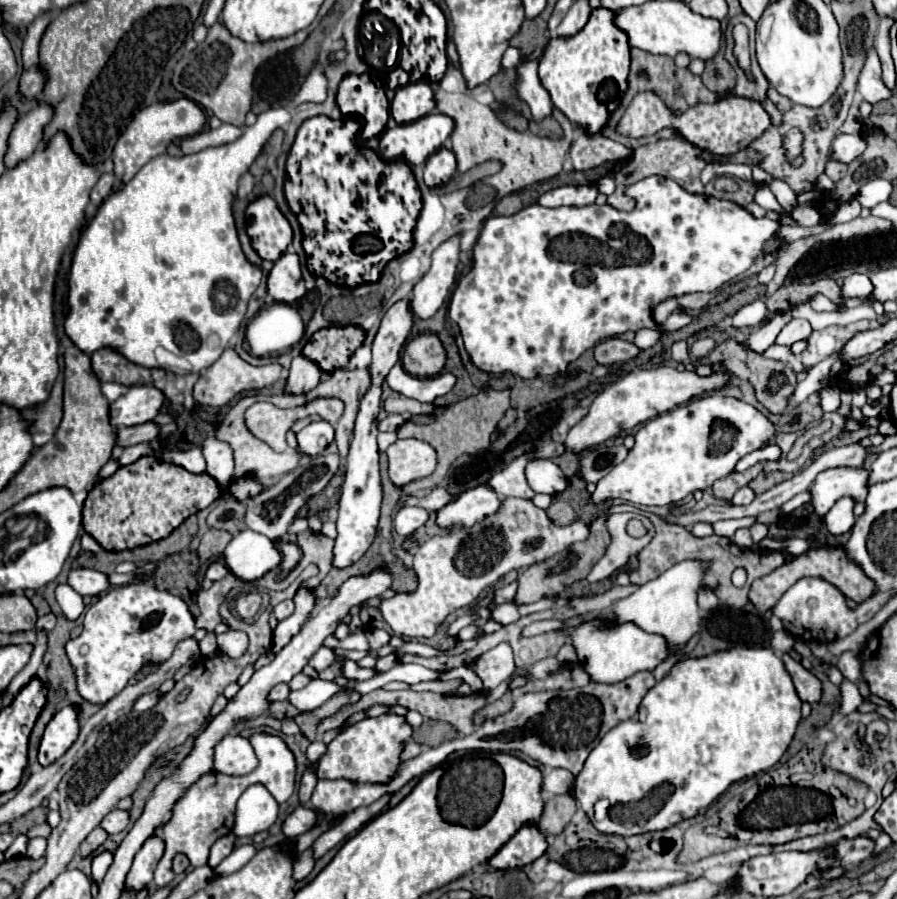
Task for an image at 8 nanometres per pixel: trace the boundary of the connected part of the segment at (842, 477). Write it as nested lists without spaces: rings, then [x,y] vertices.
[[[837,466],[823,470],[809,486],[809,496],[811,496],[809,504],[813,506],[817,516],[825,516],[831,510],[831,506],[843,496],[849,496],[855,502],[865,502],[867,480],[869,480],[869,470],[861,466],[857,468]]]

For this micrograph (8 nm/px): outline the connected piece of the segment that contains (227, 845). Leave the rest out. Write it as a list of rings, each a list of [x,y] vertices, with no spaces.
[[[227,834],[225,838],[219,838],[219,840],[213,844],[213,850],[211,850],[211,854],[209,854],[209,862],[207,862],[207,864],[215,870],[215,868],[221,864],[221,860],[231,854],[233,848],[235,848],[235,836],[233,836],[233,834]]]

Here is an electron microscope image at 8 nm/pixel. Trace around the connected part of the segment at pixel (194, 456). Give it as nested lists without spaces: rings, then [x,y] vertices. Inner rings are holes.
[[[191,448],[191,450],[157,450],[157,458],[165,462],[173,462],[183,466],[187,472],[201,474],[205,470],[205,458],[201,454],[201,448]]]

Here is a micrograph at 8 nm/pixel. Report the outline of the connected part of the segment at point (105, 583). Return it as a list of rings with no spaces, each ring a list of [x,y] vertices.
[[[79,568],[79,570],[71,570],[69,572],[69,586],[75,588],[75,592],[79,592],[81,596],[97,596],[101,592],[105,592],[111,584],[109,584],[109,576],[97,570],[89,570],[89,568]]]

